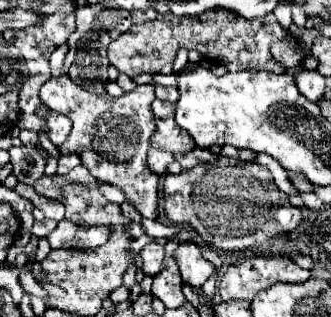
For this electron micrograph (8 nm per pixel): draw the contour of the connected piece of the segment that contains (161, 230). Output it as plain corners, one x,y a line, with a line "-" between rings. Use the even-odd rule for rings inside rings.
141,219
141,225
143,225
143,229
145,229
145,233
147,233
149,237
167,237
167,235
171,235
171,233
179,233
181,229
193,231
193,229
191,229
191,227
187,227
187,225
175,225
175,227
167,227
167,225
163,225
163,223
149,221
149,219

